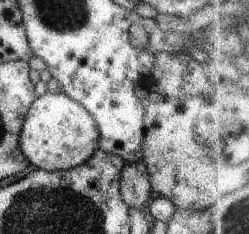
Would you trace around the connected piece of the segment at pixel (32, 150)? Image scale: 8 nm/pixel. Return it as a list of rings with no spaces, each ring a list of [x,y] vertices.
[[[66,93],[36,97],[19,134],[19,148],[29,164],[45,171],[65,171],[86,162],[99,148],[100,131],[87,108]]]

